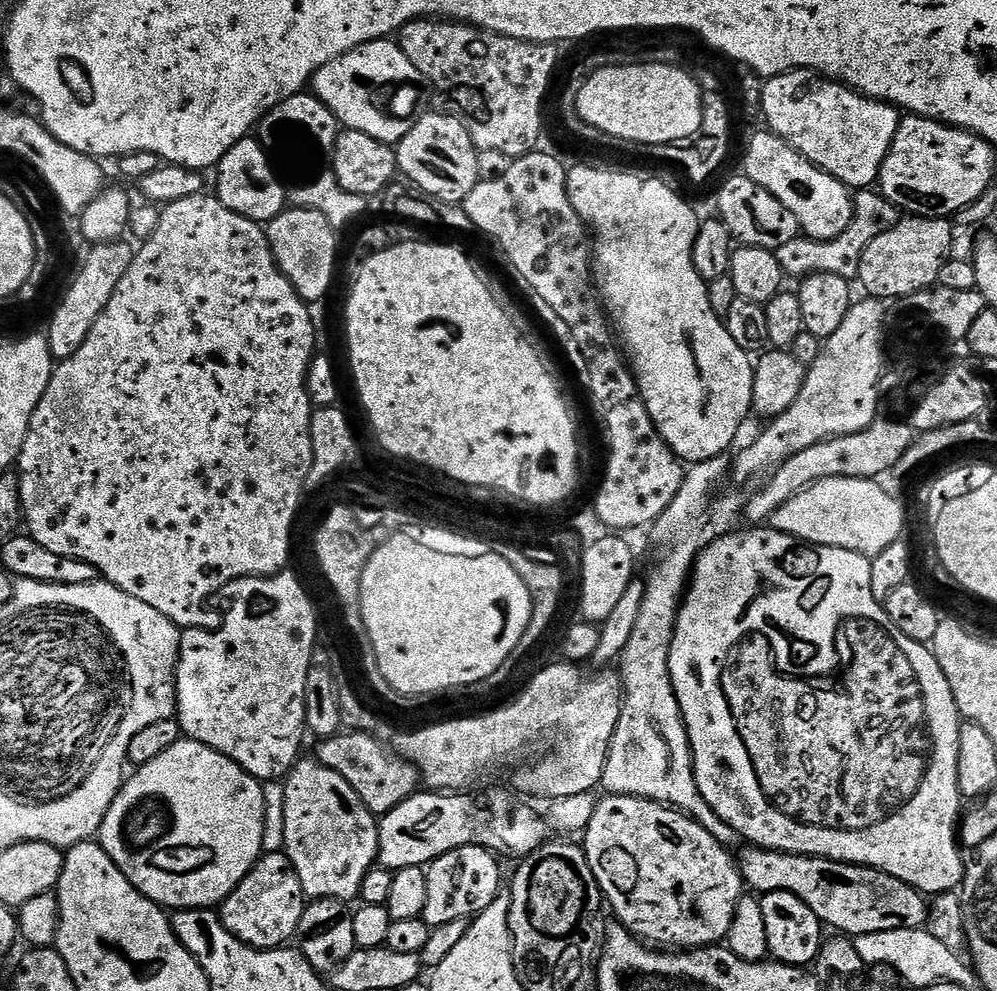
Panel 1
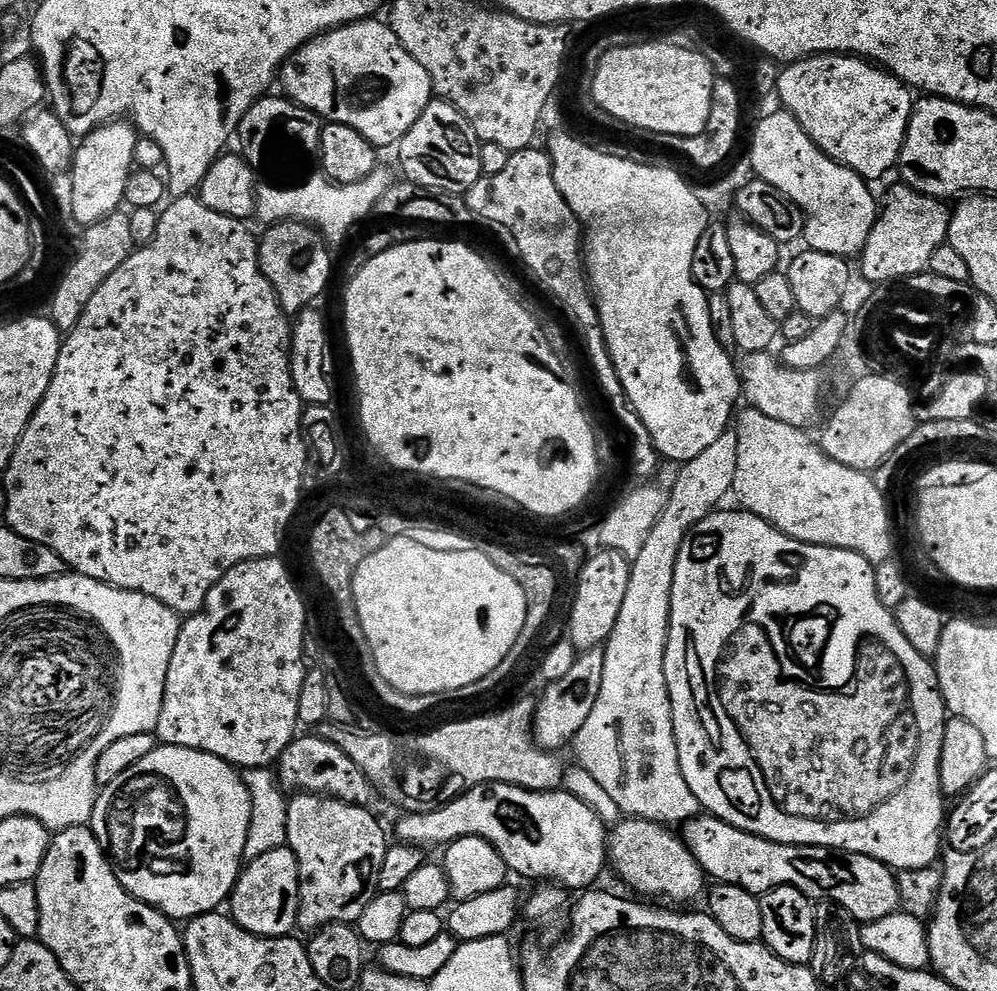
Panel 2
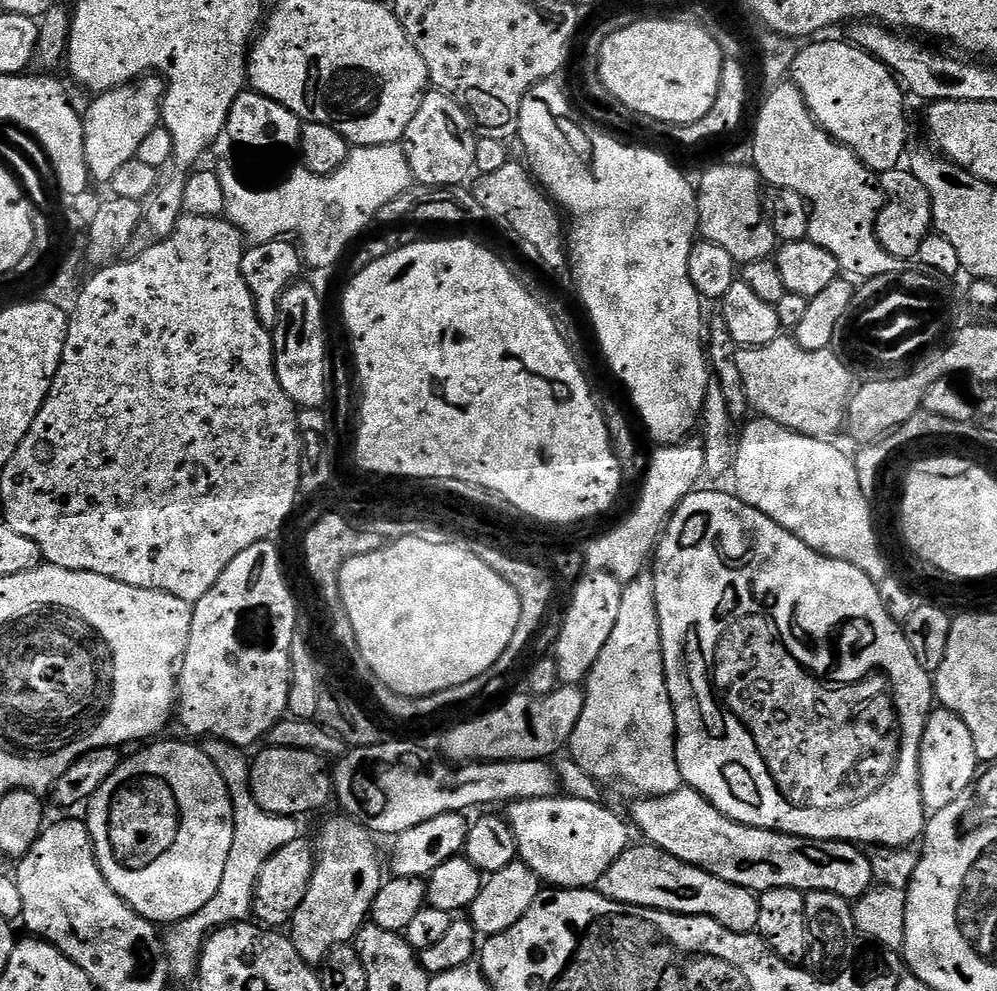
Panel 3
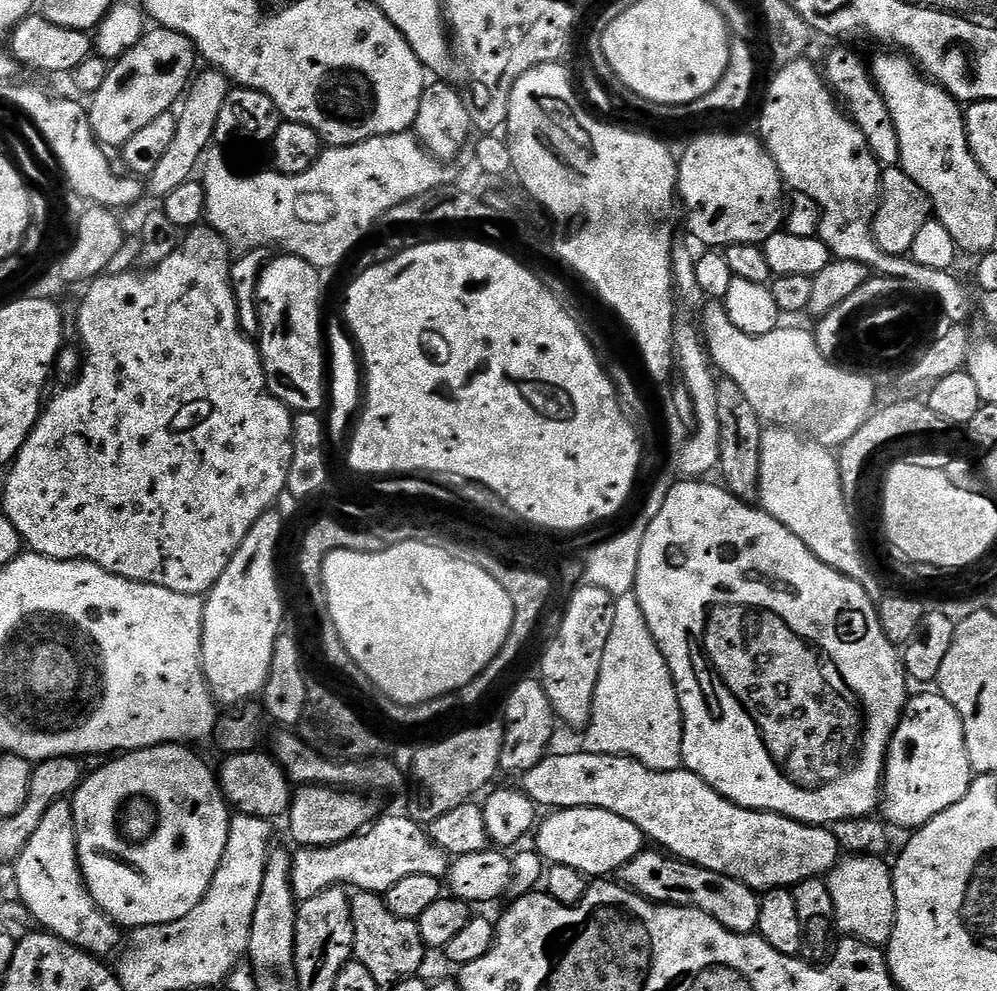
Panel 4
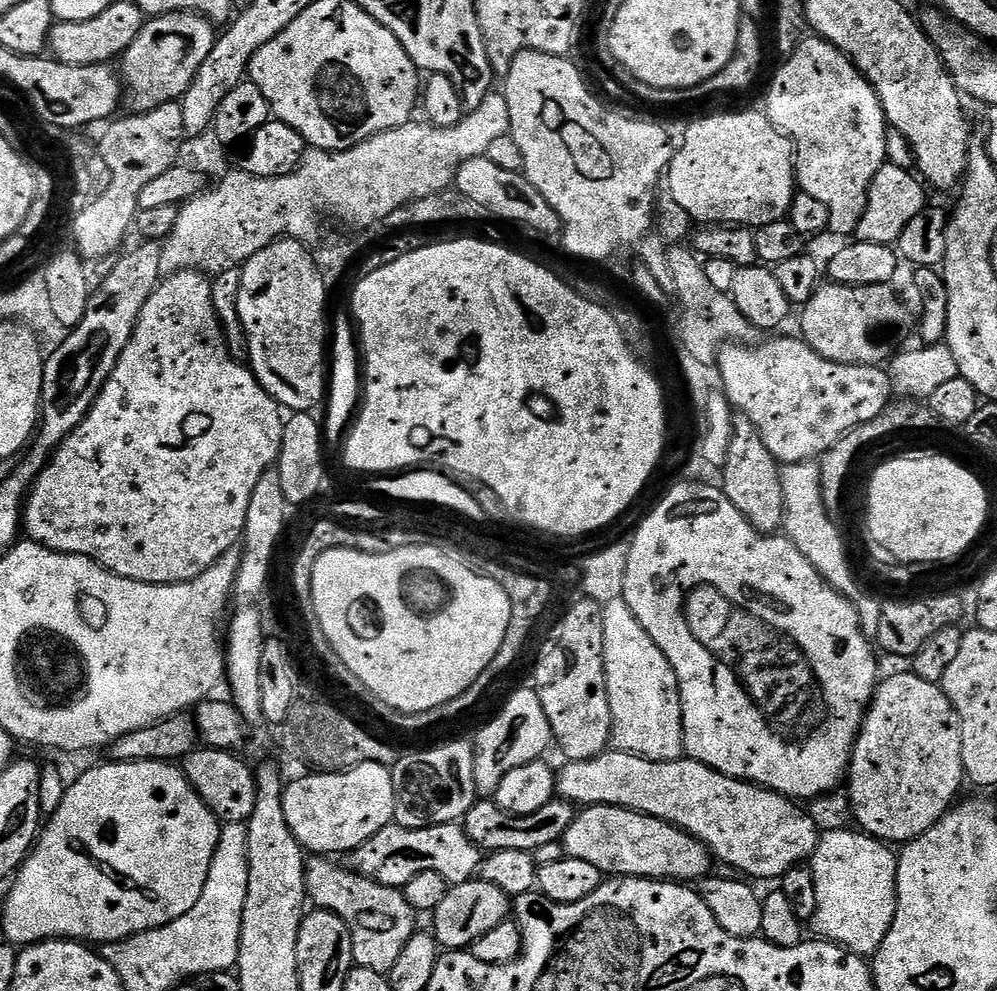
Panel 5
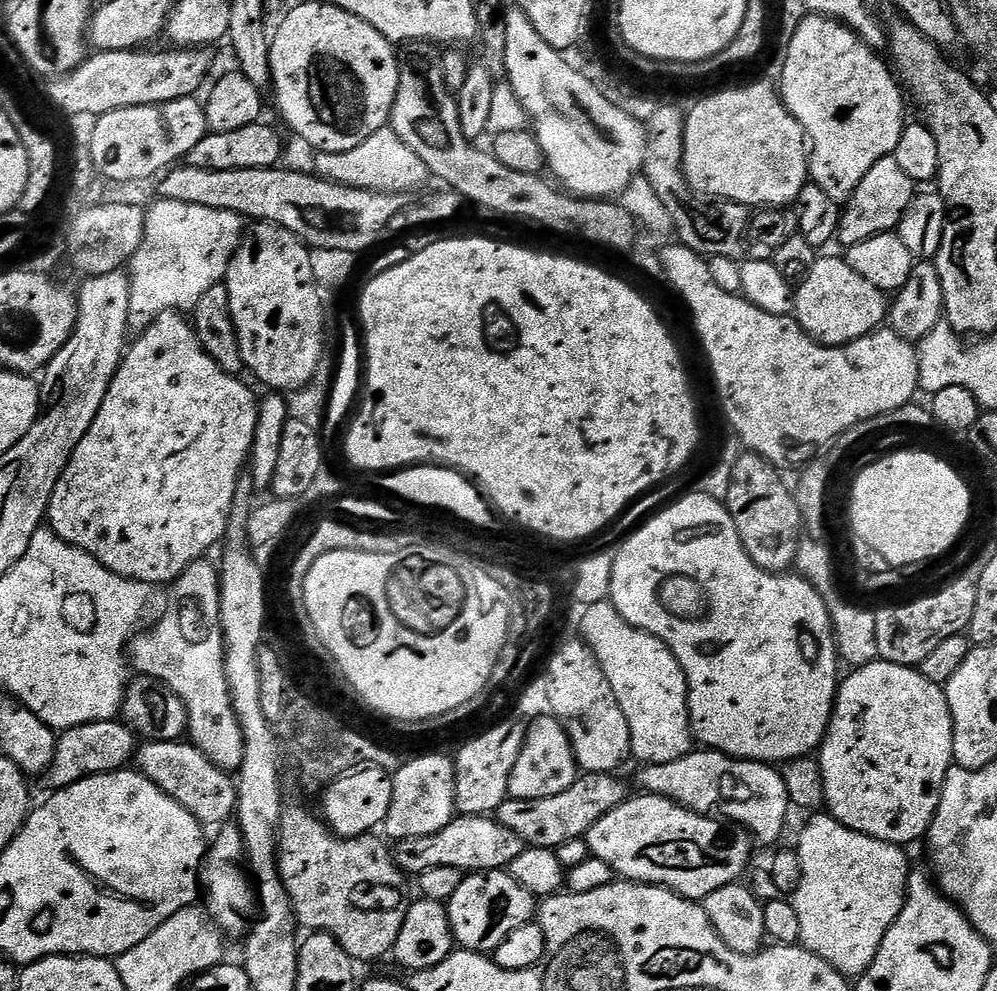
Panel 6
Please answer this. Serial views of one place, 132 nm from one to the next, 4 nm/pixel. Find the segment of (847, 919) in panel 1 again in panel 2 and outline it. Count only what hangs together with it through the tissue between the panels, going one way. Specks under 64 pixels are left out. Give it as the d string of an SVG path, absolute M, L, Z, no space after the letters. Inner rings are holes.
M711 814L687 821L682 828L682 839L713 881L733 884L747 892L763 894L771 888L791 884L813 902L829 900L850 910L861 925L886 918L900 908L897 873L869 856L805 844L779 844L738 830Z

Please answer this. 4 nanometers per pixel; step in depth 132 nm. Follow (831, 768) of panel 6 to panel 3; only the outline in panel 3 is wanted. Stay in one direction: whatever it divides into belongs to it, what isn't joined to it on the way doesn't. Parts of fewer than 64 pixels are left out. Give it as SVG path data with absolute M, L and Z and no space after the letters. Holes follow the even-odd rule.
M937 707L928 718L928 725L922 734L922 746L920 747L920 789L924 799L924 807L929 813L942 810L950 806L950 802L961 799L965 795L964 791L973 787L978 776L978 761L974 750L974 734L970 734L970 726L958 718L949 708Z

